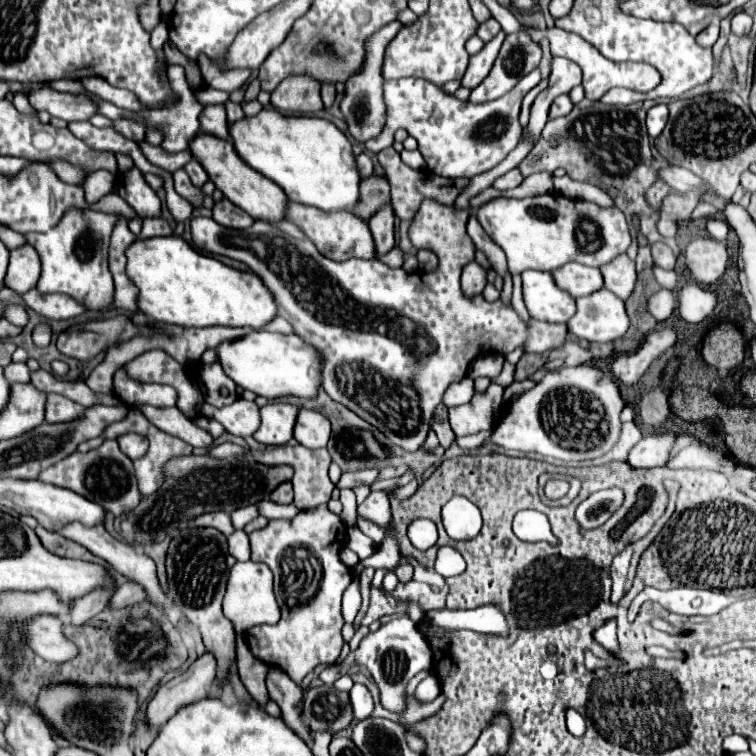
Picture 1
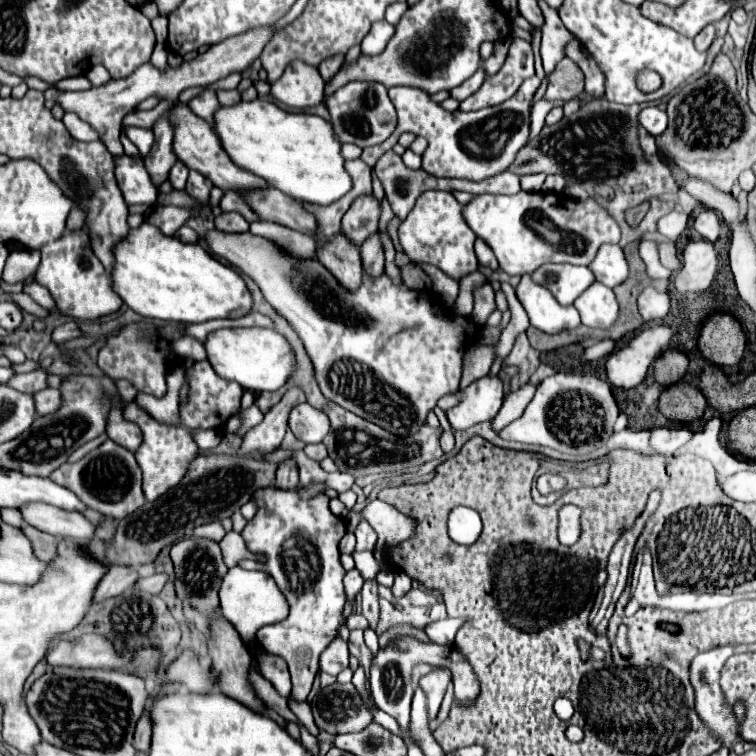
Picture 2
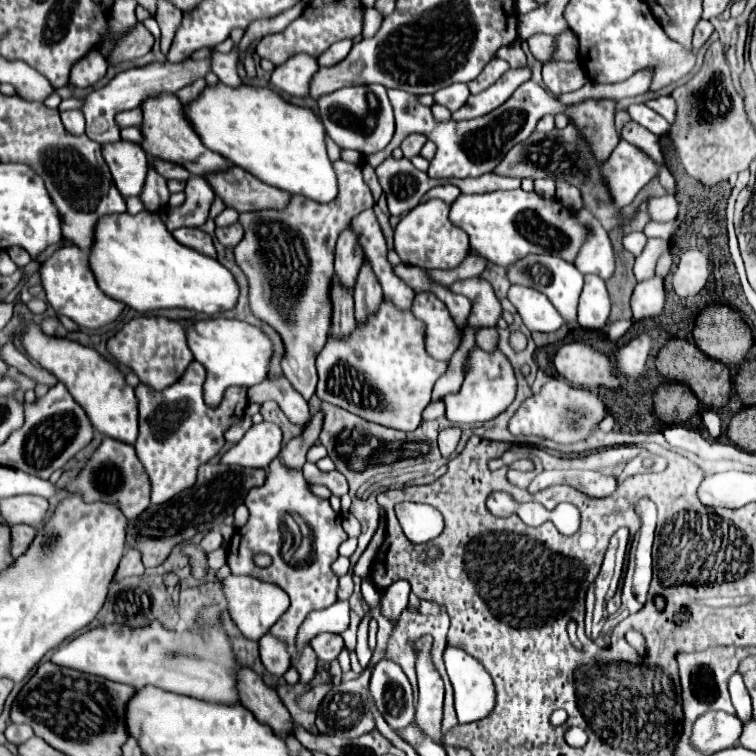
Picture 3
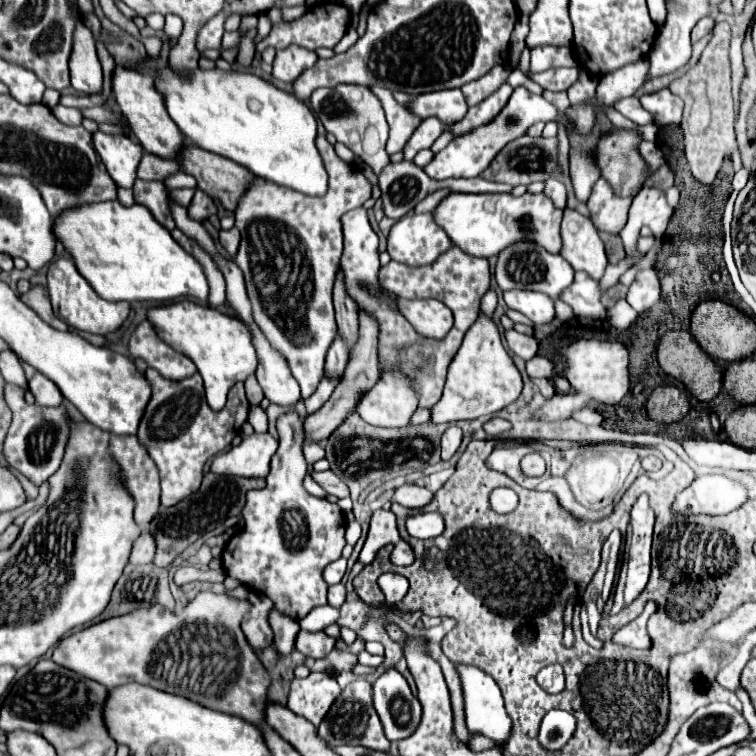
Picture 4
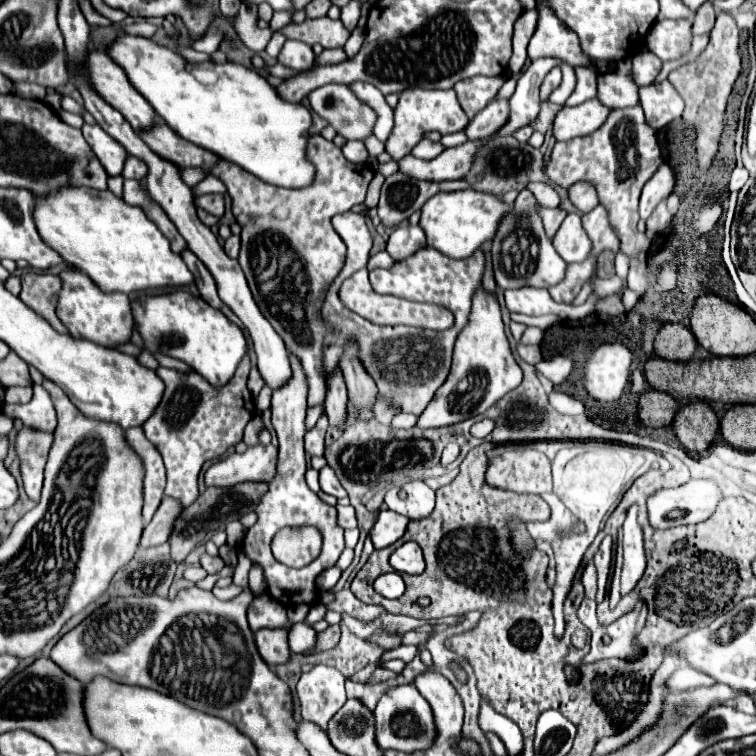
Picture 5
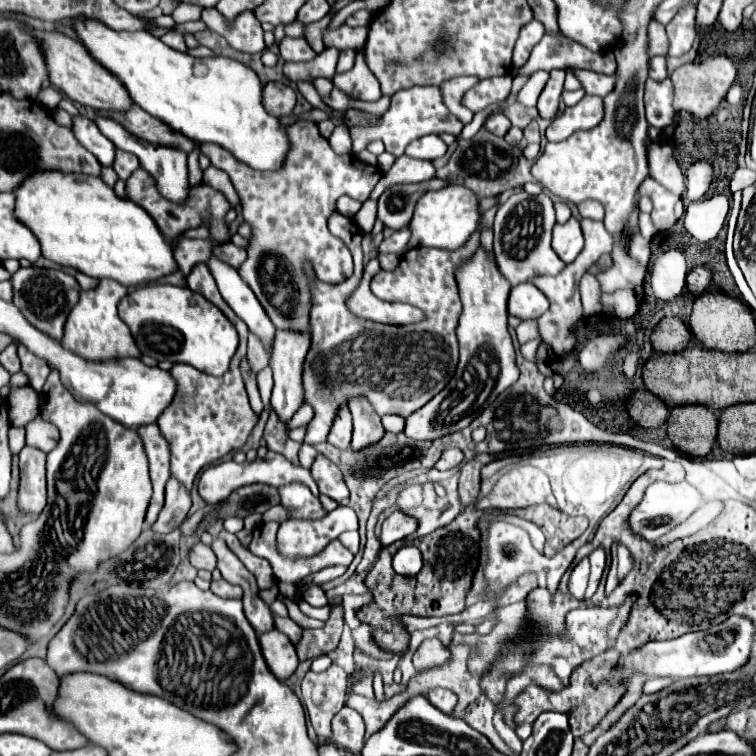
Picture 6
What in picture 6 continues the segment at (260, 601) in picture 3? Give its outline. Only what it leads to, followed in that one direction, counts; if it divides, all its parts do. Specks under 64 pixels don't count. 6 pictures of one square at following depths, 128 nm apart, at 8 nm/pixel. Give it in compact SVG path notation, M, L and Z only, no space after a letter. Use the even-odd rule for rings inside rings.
M272 629L266 634L260 634L260 646L262 646L262 654L266 658L270 672L280 682L288 680L296 672L298 656L296 656L294 644L288 640L288 636Z

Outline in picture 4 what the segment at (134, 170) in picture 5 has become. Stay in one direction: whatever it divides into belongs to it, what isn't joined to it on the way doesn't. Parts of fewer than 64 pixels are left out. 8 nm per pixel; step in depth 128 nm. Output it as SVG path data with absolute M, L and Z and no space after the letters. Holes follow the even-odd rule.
M144 152L142 160L138 164L136 176L142 178L142 180L160 180L160 182L164 182L174 172L178 172L178 164L174 160L152 156L152 154Z

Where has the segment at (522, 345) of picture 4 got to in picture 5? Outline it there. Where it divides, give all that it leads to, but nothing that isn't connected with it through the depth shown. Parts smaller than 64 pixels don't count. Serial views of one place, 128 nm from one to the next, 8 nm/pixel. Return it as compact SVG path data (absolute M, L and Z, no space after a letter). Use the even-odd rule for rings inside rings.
M518 344L518 354L528 364L538 364L542 360L540 346L522 346L522 344Z

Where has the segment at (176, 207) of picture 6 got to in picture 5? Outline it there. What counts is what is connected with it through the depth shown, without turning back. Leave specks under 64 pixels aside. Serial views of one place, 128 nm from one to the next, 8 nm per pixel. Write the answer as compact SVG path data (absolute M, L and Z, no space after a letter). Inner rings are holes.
M202 194L198 204L214 216L224 216L224 196L222 194Z

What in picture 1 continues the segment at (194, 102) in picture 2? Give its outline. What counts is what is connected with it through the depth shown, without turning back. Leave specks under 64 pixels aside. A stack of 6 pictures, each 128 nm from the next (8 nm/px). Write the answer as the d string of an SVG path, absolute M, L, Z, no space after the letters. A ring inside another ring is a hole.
M224 104L204 106L204 110L200 114L200 130L206 134L214 134L218 138L228 140L228 122L226 122Z

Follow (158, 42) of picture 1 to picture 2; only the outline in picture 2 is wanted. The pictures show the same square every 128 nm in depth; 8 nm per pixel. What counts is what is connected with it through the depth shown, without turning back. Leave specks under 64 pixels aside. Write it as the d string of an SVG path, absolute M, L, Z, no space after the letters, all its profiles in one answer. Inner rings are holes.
M156 16L152 20L152 28L156 34L156 42L166 42L166 32L168 32L168 20L162 16Z

